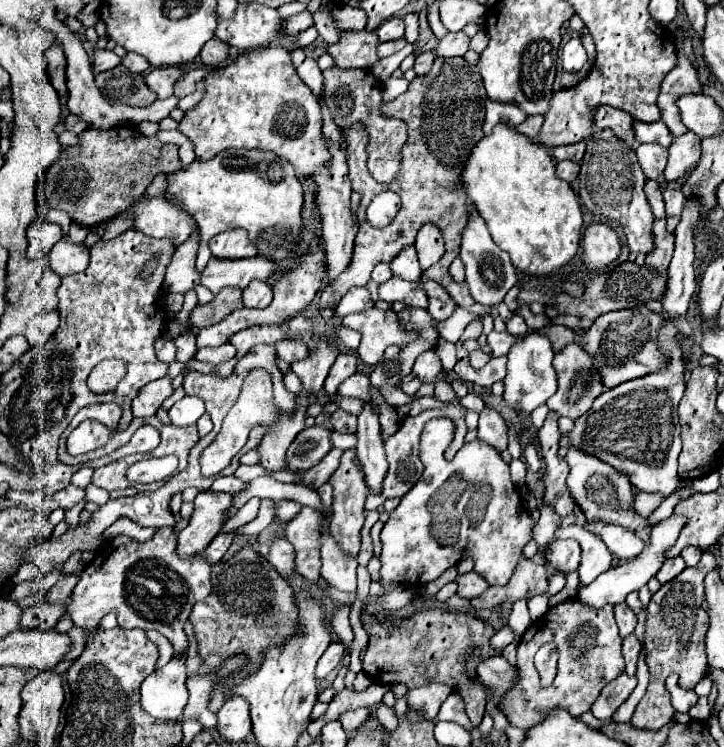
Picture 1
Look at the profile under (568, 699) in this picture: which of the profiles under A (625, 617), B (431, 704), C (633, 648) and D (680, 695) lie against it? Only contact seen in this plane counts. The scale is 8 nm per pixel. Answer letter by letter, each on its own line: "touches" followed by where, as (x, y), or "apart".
A: touches (616, 623)
B: apart
C: touches (623, 655)
D: apart

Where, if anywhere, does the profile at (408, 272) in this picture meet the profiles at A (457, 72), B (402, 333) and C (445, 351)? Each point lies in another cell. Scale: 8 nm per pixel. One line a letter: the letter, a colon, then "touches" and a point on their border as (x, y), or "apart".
A: touches (400, 250)
B: apart
C: apart

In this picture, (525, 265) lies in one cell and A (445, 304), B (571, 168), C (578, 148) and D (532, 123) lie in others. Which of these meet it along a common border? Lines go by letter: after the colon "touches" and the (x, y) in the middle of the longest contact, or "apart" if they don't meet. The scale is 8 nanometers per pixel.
A: apart
B: touches (558, 176)
C: touches (552, 156)
D: touches (522, 134)

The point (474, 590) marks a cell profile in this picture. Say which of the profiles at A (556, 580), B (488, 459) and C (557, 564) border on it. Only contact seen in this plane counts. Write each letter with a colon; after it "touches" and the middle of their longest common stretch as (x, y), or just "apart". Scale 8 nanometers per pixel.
A: apart
B: touches (482, 577)
C: apart

